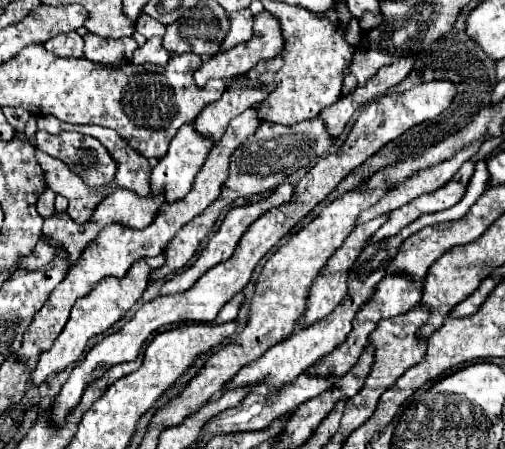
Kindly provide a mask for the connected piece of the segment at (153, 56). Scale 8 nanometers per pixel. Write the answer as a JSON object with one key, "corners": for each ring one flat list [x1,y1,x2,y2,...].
{"corners":[[152,37,146,41,144,47,138,47,136,53,134,53,134,59,132,63,134,65,142,65,142,55,144,55,144,63,152,63,152,65,166,65,170,61,170,51,162,51,162,39,160,37]]}

